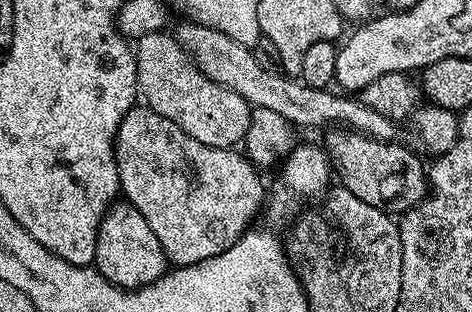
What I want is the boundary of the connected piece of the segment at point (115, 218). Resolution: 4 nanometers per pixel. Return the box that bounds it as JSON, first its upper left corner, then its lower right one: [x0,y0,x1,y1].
[95,202,167,290]

